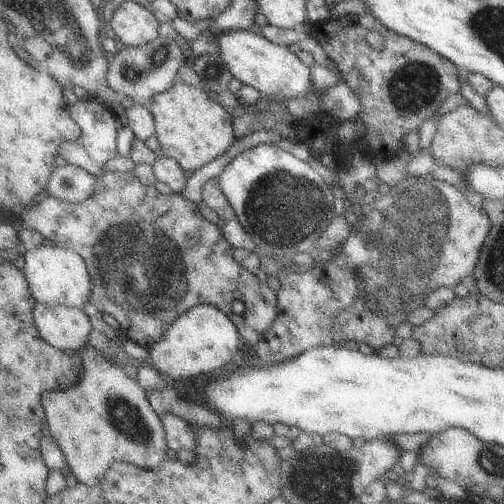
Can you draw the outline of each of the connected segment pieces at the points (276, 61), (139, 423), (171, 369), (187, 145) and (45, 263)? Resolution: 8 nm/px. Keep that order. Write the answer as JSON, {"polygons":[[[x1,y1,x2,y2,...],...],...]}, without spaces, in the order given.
{"polygons":[[[229,30,215,38,215,45,233,76,262,94,293,98,306,94,310,89,310,68,300,62,298,54,290,52,287,46,271,42,262,33]],[[90,344,78,349,83,360,83,372,80,380,70,388,63,391,46,391,42,393,42,406,46,410,48,430,58,442,67,458,67,466,78,482,88,486,96,486,112,466,113,462,127,462,142,467,153,469,171,457,165,439,165,430,154,407,147,397,146,387,131,378,123,369,124,361,119,358,110,358]],[[198,304,184,312,174,320,165,335,156,341,149,349,148,364,158,369,162,374,168,374,176,380,182,380,191,376,202,376,212,374,214,370,226,366,232,361,239,346,239,332,237,326,216,305]],[[177,81,172,88,157,94,151,102,150,112,153,114,155,124,154,138,158,142,157,152,161,156,174,158,184,170,196,173,198,169,228,152,235,143,232,129,233,116,229,110,210,99,204,90,182,81]],[[47,244,24,252,24,274,36,302,83,309,89,303,92,283,84,259,72,249]]]}

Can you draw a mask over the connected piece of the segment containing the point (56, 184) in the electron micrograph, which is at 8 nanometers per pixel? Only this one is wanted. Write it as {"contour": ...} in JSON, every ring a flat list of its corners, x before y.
{"contour":[[67,163,63,167,56,166,45,195,78,204,90,198,96,179,96,176,78,165]]}

